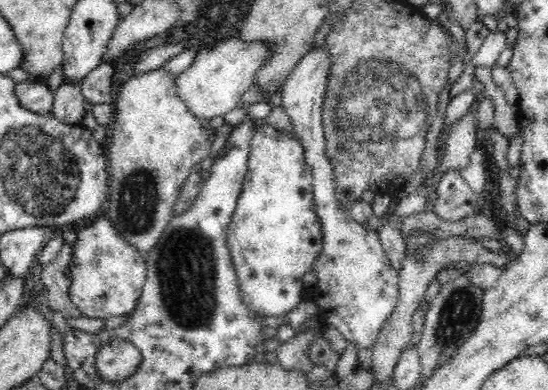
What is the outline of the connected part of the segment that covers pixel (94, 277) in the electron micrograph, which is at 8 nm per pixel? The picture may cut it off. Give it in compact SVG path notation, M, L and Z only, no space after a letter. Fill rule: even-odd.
M107 217L96 218L88 227L79 229L67 274L71 277L70 299L82 316L106 320L111 316L131 315L141 298L147 278L144 257L139 249L119 234Z

